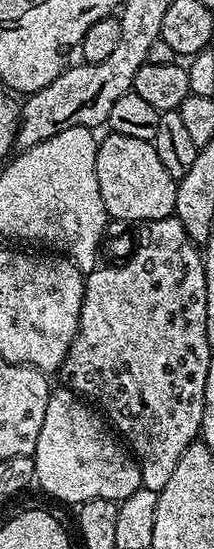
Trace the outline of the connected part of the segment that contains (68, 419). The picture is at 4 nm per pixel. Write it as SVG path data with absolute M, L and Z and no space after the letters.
M54 389L49 395L47 416L43 416L43 428L39 428L39 440L31 456L36 485L41 485L51 497L58 498L61 502L73 502L72 504L96 498L118 503L131 496L131 492L142 489L137 459L119 441L110 423L88 401L82 400L72 390L60 389Z

